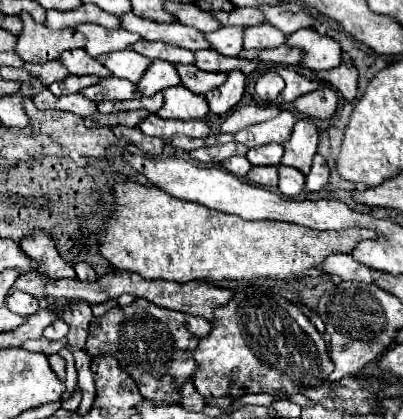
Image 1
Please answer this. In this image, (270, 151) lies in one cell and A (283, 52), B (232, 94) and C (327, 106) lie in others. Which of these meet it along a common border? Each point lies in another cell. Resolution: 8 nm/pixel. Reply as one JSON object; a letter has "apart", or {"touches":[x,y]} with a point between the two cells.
{"A":"apart","B":"apart","C":"apart"}

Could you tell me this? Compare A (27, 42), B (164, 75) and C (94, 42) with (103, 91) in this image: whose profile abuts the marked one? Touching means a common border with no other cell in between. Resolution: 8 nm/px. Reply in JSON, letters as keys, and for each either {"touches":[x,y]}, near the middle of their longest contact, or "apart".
{"A":"apart","B":{"touches":[138,89]},"C":"apart"}

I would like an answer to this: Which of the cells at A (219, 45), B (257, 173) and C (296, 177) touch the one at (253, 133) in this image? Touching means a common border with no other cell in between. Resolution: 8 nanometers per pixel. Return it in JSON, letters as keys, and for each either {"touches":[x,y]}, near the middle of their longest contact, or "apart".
{"A":"apart","B":"apart","C":"apart"}

